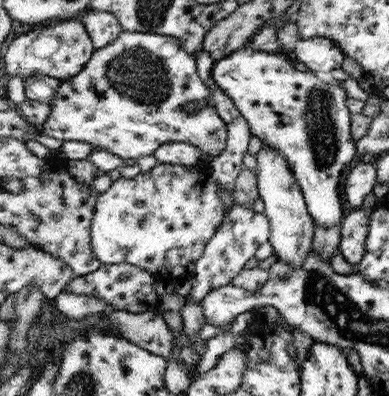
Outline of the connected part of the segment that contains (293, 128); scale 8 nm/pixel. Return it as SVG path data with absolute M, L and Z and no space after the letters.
M246 45L236 51L232 51L230 55L226 55L224 59L214 62L212 67L212 80L216 82L216 86L226 93L230 99L234 102L234 105L240 110L240 113L246 118L249 123L252 133L260 139L263 143L263 147L270 147L274 149L278 155L282 155L284 159L288 161L288 167L291 167L295 172L295 177L302 188L303 195L306 197L307 211L310 216L313 217L316 225L321 227L336 227L340 225L340 219L342 219L342 205L340 205L340 197L338 197L338 183L340 183L340 175L344 171L344 167L356 157L356 145L355 139L352 139L351 135L351 110L347 105L348 93L344 90L345 83L334 85L334 83L325 83L322 79L318 78L315 72L311 70L300 70L300 67L296 67L299 61L296 57L292 56L292 52L265 52L256 51L250 46Z

